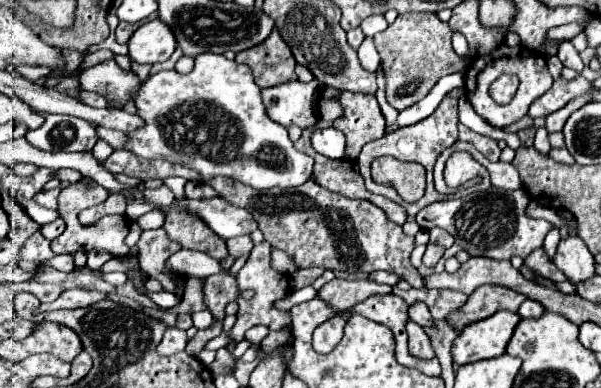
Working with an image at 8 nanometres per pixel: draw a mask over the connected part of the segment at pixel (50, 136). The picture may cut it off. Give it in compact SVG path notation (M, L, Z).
M46 115L44 125L38 127L36 131L28 131L26 139L34 147L44 149L44 151L70 151L72 153L72 151L92 151L94 143L98 141L98 135L96 135L96 125L84 119L78 119L72 115Z

